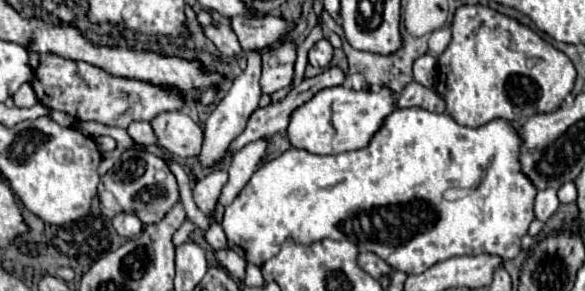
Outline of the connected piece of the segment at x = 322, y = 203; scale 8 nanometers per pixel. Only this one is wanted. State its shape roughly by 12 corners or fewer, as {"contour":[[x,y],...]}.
{"contour":[[394,109],[368,147],[260,165],[224,209],[424,273],[520,253],[536,187],[504,119]]}

